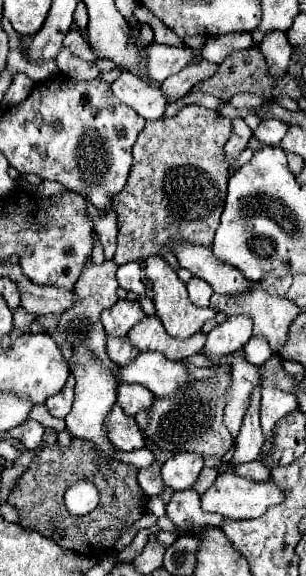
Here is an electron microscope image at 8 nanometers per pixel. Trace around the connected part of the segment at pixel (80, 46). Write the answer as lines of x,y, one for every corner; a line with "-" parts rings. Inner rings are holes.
71,30
71,32
65,36
63,46
69,48
69,50
71,50
77,58
81,58
81,60
87,60
87,62
95,60
95,54
93,54
91,46
81,38
81,32
79,32
79,30

